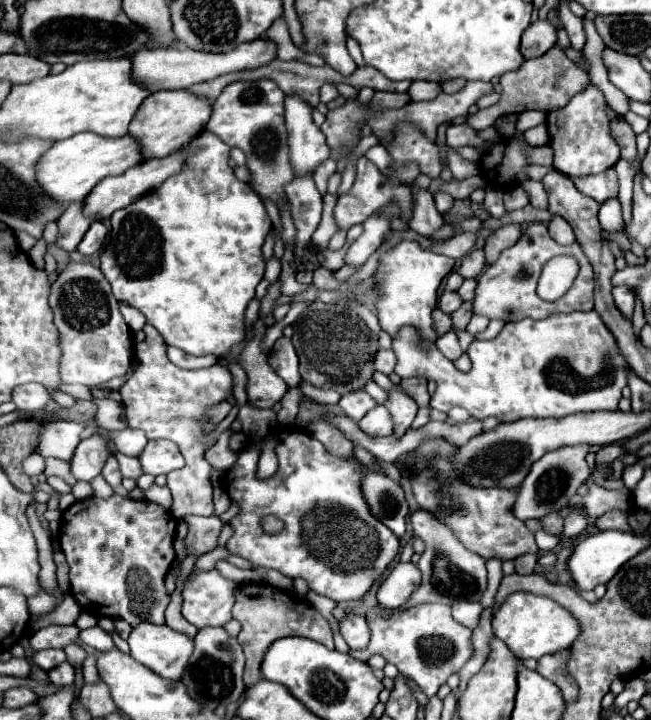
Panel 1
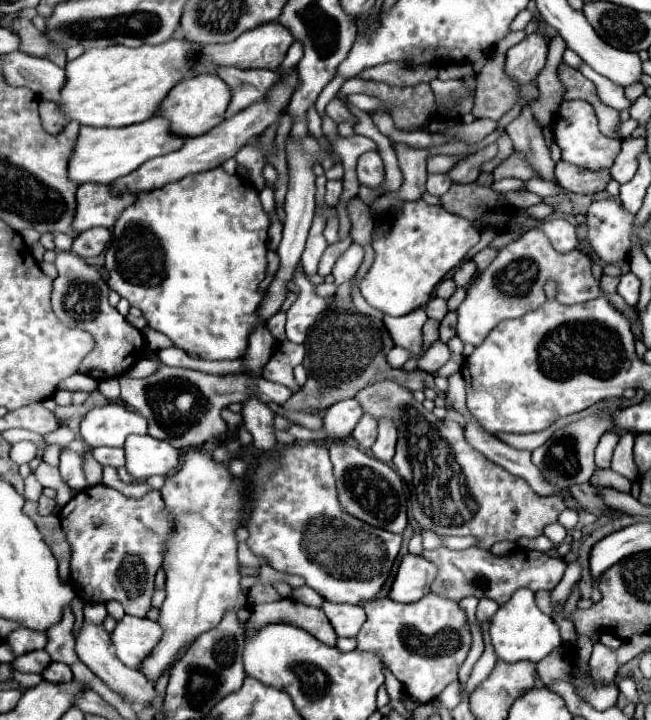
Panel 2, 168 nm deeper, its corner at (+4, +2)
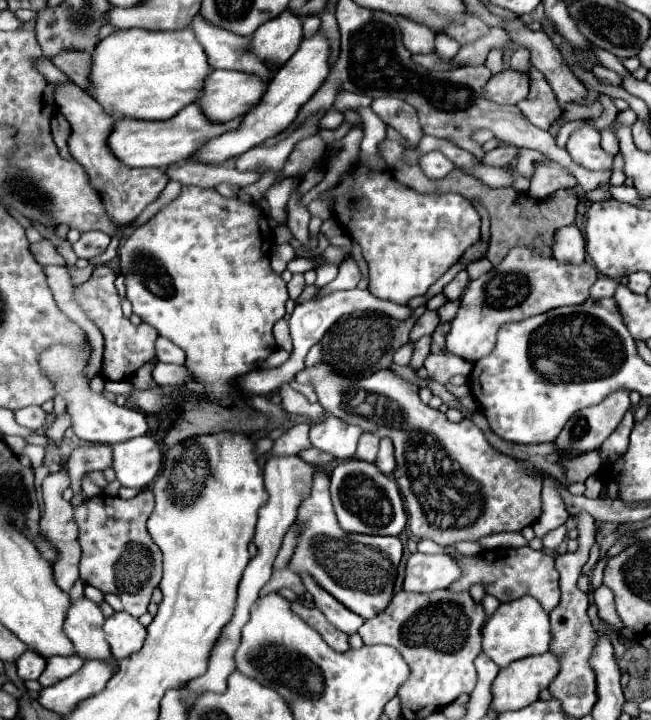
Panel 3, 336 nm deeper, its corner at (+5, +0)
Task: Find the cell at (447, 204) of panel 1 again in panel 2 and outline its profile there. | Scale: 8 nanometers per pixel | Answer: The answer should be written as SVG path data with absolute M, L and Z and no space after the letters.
M429 175L427 177L427 191L435 197L445 195L449 187L451 187L451 179L447 175Z

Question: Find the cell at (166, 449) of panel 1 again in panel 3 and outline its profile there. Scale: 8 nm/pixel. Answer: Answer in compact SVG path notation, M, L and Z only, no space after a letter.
M134 437L112 445L112 469L122 487L148 487L162 469L162 449L148 437Z

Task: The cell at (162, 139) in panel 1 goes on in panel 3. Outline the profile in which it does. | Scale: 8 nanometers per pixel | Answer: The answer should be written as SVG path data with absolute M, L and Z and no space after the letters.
M216 69L208 75L198 103L210 121L226 123L228 119L246 115L252 107L256 107L266 87L268 79L256 79L254 75L244 75L240 71Z

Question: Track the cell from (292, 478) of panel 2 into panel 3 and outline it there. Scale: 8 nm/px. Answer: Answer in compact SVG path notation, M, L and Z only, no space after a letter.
M324 469L318 471L314 477L312 493L300 507L298 523L300 539L290 559L290 569L294 573L308 571L320 587L324 587L340 603L344 603L350 611L358 613L364 619L372 619L372 615L388 607L394 595L402 543L398 537L376 537L342 531L332 509L328 493L328 473Z

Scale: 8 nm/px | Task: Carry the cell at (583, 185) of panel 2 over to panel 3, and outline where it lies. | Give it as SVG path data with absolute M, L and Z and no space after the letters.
M542 161L536 165L532 177L530 177L530 195L534 197L546 197L558 189L568 189L574 187L576 179L562 169L558 163L552 161Z

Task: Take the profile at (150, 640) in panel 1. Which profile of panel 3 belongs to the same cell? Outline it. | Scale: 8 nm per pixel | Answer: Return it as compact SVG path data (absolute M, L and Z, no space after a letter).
M114 613L102 625L110 651L116 659L124 659L142 649L146 627L138 623L136 617L128 613Z

